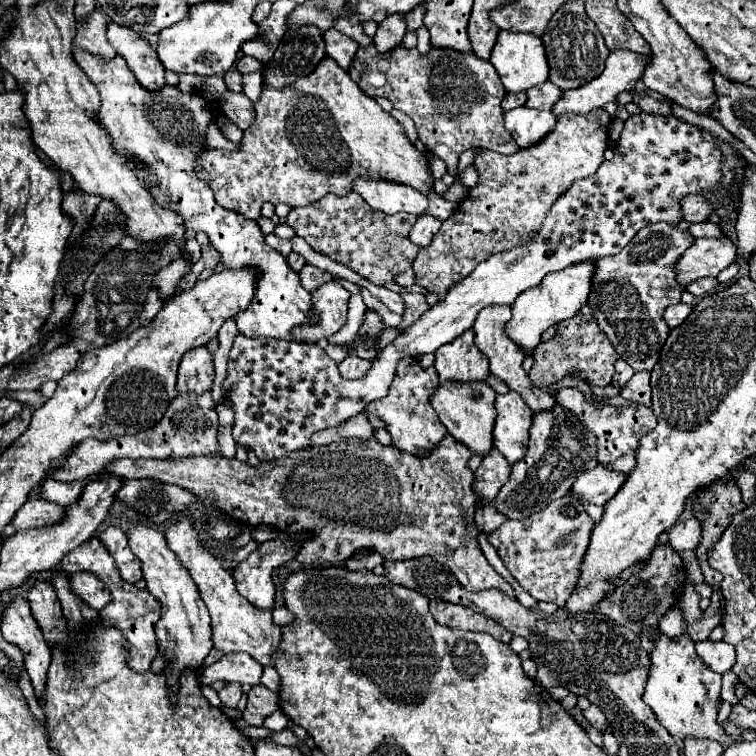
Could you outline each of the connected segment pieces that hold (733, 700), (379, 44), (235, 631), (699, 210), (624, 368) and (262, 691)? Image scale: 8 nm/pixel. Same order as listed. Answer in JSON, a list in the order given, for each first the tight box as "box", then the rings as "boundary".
[{"box":[721,671,739,706],"boundary":[[[727,671],[722,675],[722,689],[721,689],[721,698],[725,702],[729,702],[731,706],[735,706],[739,700],[735,695],[735,686],[739,682],[738,677],[732,671]]]},{"box":[373,18,407,54],"boundary":[[[387,18],[387,22],[381,22],[377,26],[377,34],[373,36],[373,44],[377,52],[385,54],[395,50],[401,44],[401,38],[405,36],[407,26],[403,18]]]},{"box":[165,518,281,666],"boundary":[[[183,518],[181,522],[169,526],[165,532],[169,548],[177,554],[183,568],[187,568],[187,572],[195,580],[201,600],[209,608],[215,648],[223,650],[225,654],[247,652],[261,666],[273,666],[273,654],[279,650],[279,642],[281,642],[281,626],[273,622],[273,612],[255,608],[247,598],[237,594],[235,580],[231,578],[231,570],[223,566],[223,560],[219,556],[207,552],[203,542],[197,536],[199,532],[191,518]]]},{"box":[679,194,717,222],"boundary":[[[687,194],[679,200],[681,216],[687,222],[705,222],[709,214],[713,214],[717,208],[711,208],[701,194]]]},{"box":[611,358,635,388],"boundary":[[[619,358],[617,364],[615,364],[615,374],[613,374],[611,386],[615,386],[615,388],[623,388],[623,384],[627,384],[629,378],[631,378],[633,374],[635,374],[635,372],[631,370],[631,366],[627,366],[627,362]]]},{"box":[243,684,279,726],"boundary":[[[263,684],[253,686],[247,698],[247,708],[243,712],[243,720],[251,726],[261,726],[263,720],[279,708],[277,692],[271,692]]]}]

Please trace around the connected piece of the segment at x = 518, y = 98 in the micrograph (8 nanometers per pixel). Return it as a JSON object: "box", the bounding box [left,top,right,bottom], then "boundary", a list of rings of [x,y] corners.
{"box":[501,92,527,112],"boundary":[[[517,92],[517,94],[505,94],[505,98],[503,98],[501,106],[503,106],[503,110],[507,112],[507,110],[513,110],[513,108],[525,106],[525,102],[527,102],[527,94],[525,94],[525,92]]]}

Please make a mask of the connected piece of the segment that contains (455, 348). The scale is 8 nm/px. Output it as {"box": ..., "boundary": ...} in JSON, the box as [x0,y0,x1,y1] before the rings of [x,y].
{"box":[435,330,489,382],"boundary":[[[467,330],[455,342],[439,346],[435,350],[435,370],[439,374],[439,382],[455,380],[455,382],[485,382],[489,376],[489,362],[475,346],[473,330]]]}

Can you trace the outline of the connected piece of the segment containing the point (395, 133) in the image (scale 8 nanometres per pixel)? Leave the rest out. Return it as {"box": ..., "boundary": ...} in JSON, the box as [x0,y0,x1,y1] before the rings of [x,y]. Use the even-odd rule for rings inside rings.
{"box":[195,58,433,220],"boundary":[[[325,58],[307,78],[299,78],[297,82],[281,90],[265,84],[259,102],[255,102],[255,114],[255,122],[247,130],[243,130],[239,150],[205,150],[195,160],[197,176],[211,186],[215,202],[225,210],[257,220],[263,202],[271,202],[275,206],[287,204],[291,208],[297,208],[313,204],[329,192],[337,196],[347,196],[353,190],[353,180],[357,176],[405,184],[425,196],[433,190],[433,176],[427,156],[409,142],[403,126],[391,114],[387,114],[371,96],[363,94],[363,90],[355,86],[351,76],[331,58]]]}

